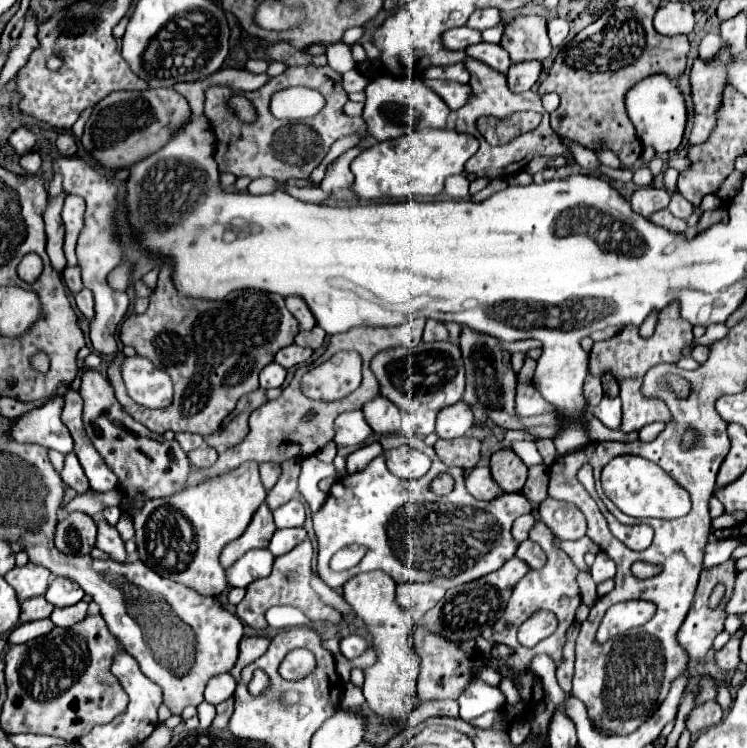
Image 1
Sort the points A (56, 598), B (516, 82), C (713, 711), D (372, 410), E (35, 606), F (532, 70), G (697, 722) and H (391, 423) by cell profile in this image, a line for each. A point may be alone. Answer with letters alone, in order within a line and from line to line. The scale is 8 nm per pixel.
A
B F
C G
D H
E

